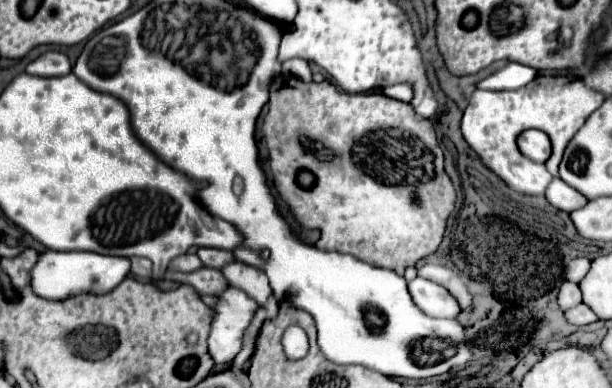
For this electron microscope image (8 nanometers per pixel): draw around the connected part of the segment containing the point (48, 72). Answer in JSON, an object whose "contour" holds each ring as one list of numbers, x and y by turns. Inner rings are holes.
{"contour":[[46,52,38,60,34,60,32,64,28,64,28,68,26,68,28,74,32,74,32,76,44,76,44,78,64,76,64,74,70,74,70,70,72,70,70,60,62,52]]}

